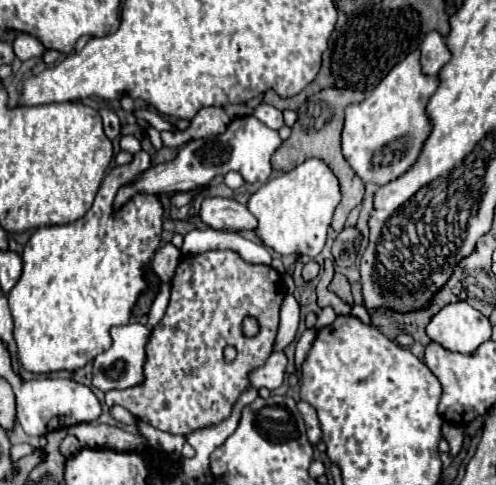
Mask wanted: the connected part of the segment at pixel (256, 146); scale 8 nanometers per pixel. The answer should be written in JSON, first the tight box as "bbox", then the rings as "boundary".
{"bbox":[114,117,282,211],"boundary":[[[238,117],[234,119],[228,129],[222,135],[208,137],[208,139],[196,139],[188,141],[184,149],[178,151],[178,155],[160,165],[152,165],[150,169],[142,171],[134,183],[128,183],[118,189],[116,199],[114,199],[114,211],[122,209],[134,195],[140,193],[150,193],[150,195],[160,195],[160,193],[186,193],[192,191],[200,185],[208,185],[216,175],[226,175],[228,171],[238,171],[246,183],[266,183],[270,177],[270,157],[272,153],[282,145],[282,139],[278,131],[266,127],[262,121],[256,117]]]}

